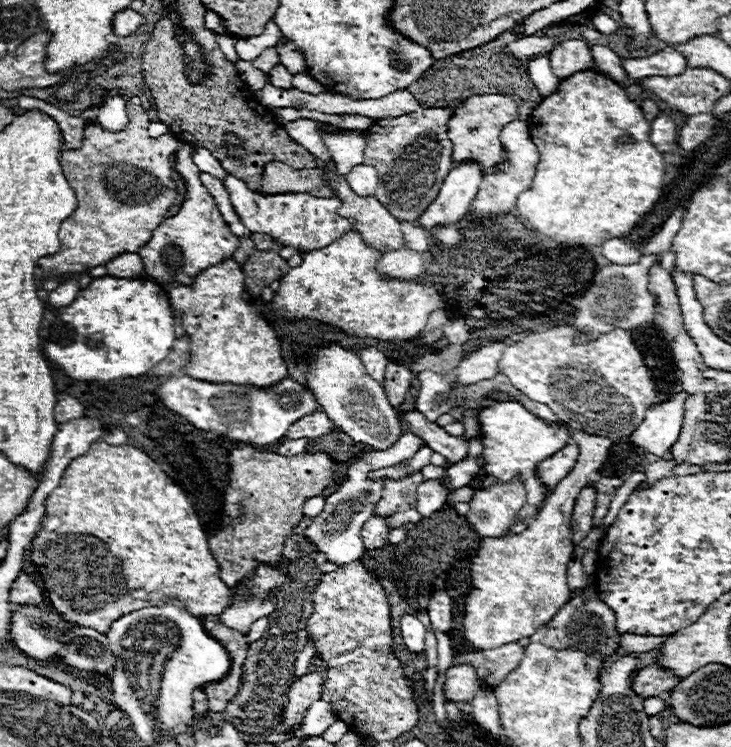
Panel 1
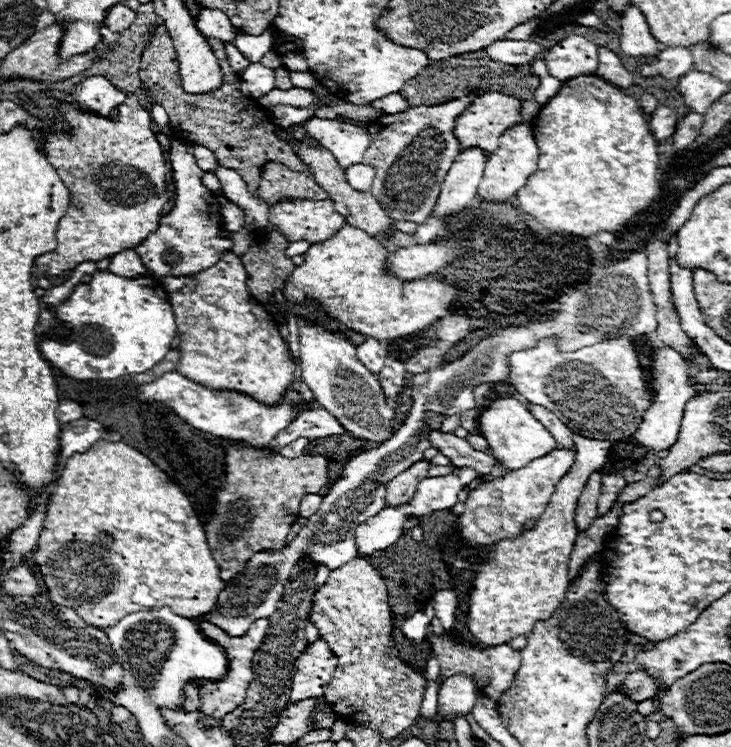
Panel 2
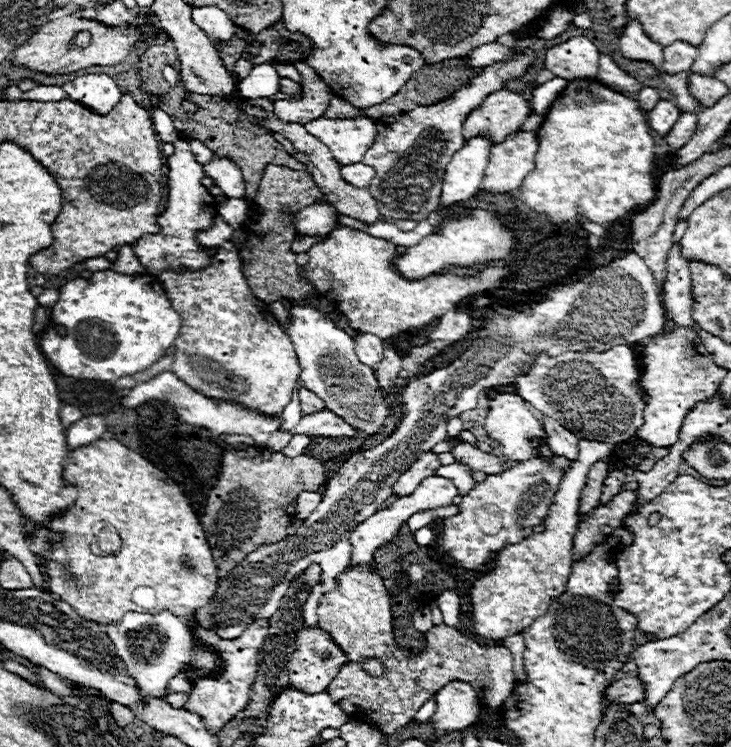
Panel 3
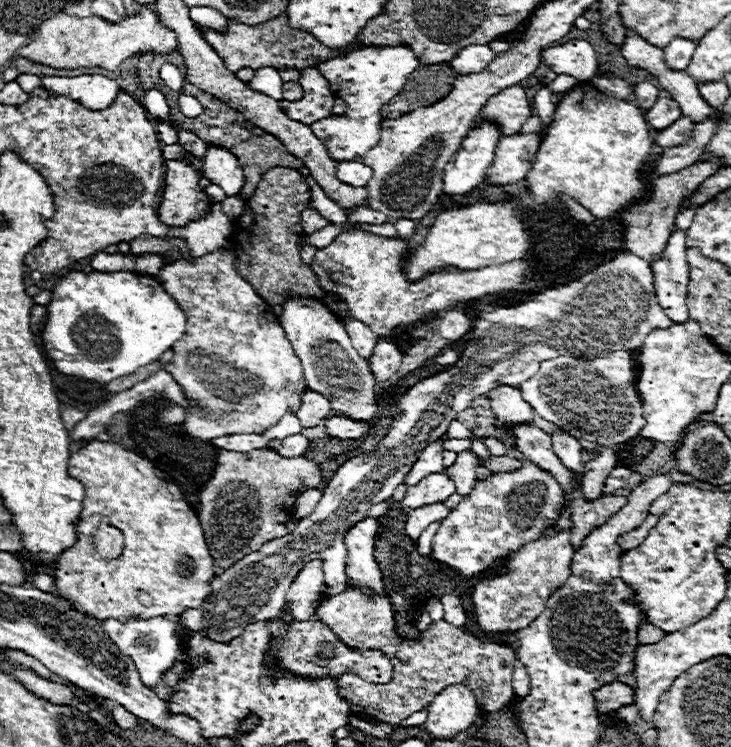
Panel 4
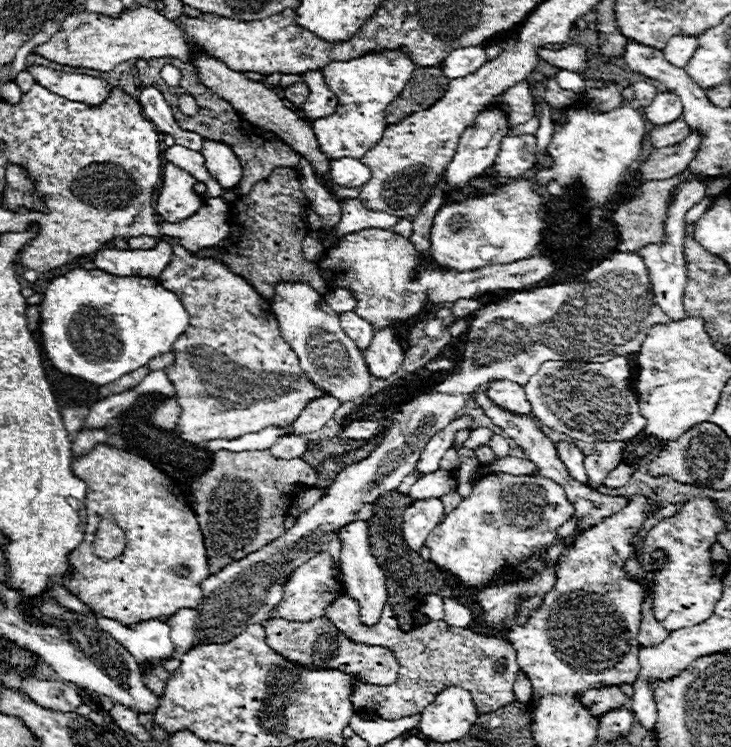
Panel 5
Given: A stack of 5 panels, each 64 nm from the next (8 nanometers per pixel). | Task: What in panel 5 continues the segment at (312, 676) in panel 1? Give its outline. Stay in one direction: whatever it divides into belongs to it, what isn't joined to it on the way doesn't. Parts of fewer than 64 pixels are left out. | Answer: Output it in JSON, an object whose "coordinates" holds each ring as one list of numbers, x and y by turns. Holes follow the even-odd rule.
{"coordinates":[[326,616,314,618,310,622,288,622,282,618,270,618,262,622,268,638,268,646,274,648,284,658,298,662,302,666,320,668,320,670,346,670,352,674,362,674,366,682,370,680,376,686,394,684,398,680,398,660,388,648,366,646,350,640,342,634]]}

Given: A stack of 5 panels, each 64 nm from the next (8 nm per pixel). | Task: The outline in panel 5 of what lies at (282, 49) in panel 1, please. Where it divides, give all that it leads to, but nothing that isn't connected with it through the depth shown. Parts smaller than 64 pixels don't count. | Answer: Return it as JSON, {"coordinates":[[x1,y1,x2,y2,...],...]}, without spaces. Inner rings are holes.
{"coordinates":[[308,72,304,76,304,82,310,86,310,98,306,100,306,106,298,108,300,116,304,116,308,120,318,120,318,118,334,114,338,100,328,90,328,86,324,82,320,82,320,74,318,72]]}

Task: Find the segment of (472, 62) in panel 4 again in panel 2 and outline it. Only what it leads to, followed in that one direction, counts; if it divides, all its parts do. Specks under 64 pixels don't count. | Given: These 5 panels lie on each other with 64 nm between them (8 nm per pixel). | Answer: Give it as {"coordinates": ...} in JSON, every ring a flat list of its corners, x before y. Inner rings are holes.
{"coordinates":[[496,40,492,42,490,46,484,48,488,58,490,60,496,60,496,62,504,62,504,64,528,64,532,62,542,46,536,44,536,42,508,42,508,40]]}

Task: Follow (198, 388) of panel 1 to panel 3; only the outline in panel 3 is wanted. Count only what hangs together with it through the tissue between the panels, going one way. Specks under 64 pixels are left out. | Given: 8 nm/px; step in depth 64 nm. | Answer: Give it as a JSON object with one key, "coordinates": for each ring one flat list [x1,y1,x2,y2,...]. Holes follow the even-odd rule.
{"coordinates":[[160,372,158,378,152,378,148,382,142,382,140,386,134,386,122,400,120,400,120,406,124,408,136,408,140,406,142,402,148,402,148,400,164,400,168,404,172,404,178,412,178,416,192,424,192,426,206,426,208,430,214,430,214,434,250,434,258,446,264,446,268,436,278,430,278,424,280,424,280,418,272,420,272,418,262,418,260,414,252,412,252,410,244,410,244,408,238,408,234,404,228,404,228,402,212,402,210,398,190,390,186,384,182,384,182,380,178,380,172,372]]}

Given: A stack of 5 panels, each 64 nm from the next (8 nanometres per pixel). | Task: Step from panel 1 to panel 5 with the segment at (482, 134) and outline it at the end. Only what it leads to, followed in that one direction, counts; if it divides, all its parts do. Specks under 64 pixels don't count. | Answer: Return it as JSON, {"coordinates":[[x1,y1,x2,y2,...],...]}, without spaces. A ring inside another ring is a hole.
{"coordinates":[[518,82,516,86,508,88,504,94,496,96,492,104,506,104,510,108,508,110,510,126,516,126,518,122,526,122,536,116,536,100,528,82]]}

